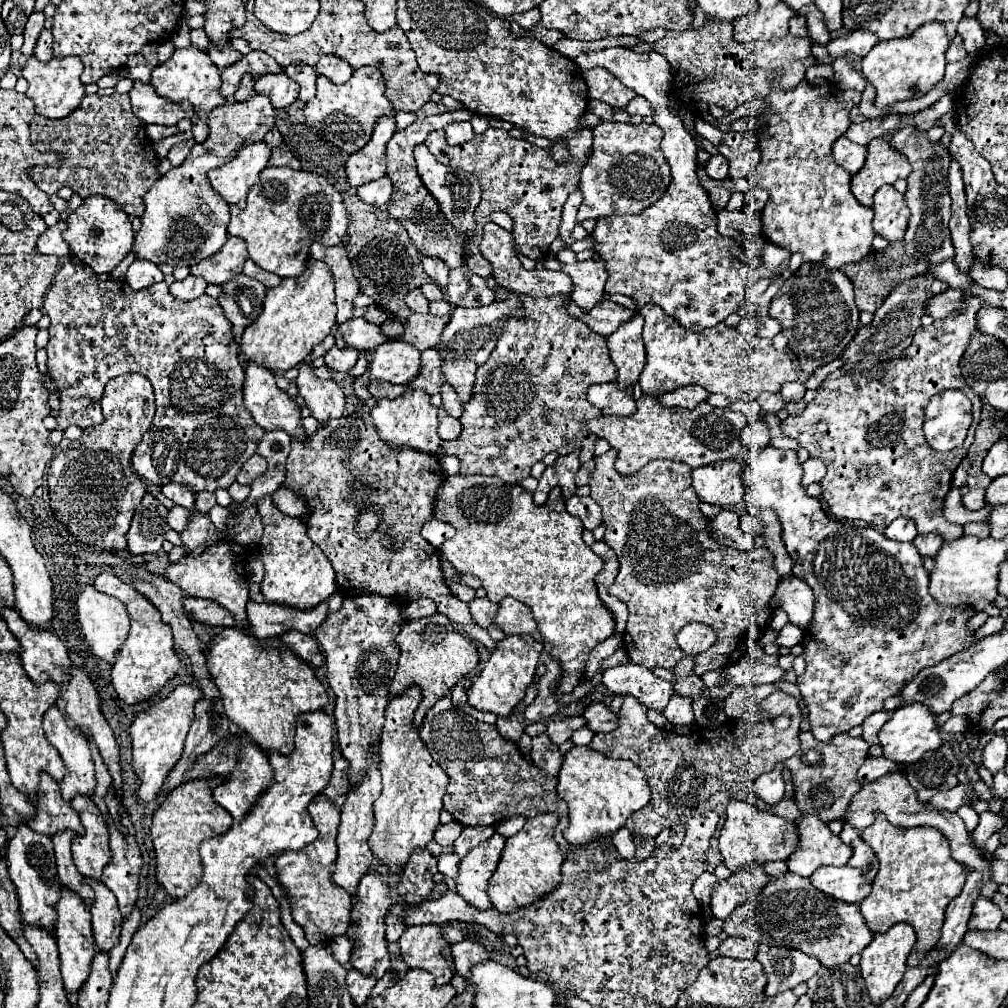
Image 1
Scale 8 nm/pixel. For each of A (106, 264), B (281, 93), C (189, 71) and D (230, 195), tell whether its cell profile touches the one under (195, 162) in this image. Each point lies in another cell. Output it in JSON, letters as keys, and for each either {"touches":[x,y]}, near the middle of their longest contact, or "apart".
{"A":{"touches":[133,241]},"B":{"touches":[265,96]},"C":{"touches":[216,106]},"D":{"touches":[224,164]}}

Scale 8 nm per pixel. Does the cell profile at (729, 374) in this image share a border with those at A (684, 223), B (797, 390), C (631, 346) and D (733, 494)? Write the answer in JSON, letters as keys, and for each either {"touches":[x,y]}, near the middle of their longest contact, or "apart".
{"A":{"touches":[677,320]},"B":{"touches":[787,382]},"C":{"touches":[643,344]},"D":"apart"}

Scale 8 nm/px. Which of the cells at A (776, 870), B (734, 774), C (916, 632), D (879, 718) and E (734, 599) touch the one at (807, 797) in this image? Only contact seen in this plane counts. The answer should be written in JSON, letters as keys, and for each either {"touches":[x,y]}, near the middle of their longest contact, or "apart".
{"A":"apart","B":{"touches":[792,791]},"C":{"touches":[829,739]},"D":{"touches":[865,741]},"E":"apart"}

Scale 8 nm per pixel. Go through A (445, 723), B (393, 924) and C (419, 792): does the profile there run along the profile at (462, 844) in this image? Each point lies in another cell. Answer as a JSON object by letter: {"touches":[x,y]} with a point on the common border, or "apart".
{"A":{"touches":[478,825]},"B":"apart","C":"apart"}

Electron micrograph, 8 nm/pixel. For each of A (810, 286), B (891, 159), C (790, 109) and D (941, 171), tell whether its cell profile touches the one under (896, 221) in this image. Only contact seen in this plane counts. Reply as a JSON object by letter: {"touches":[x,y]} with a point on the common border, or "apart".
{"A":"apart","B":{"touches":[877,190]},"C":{"touches":[872,220]},"D":{"touches":[909,217]}}

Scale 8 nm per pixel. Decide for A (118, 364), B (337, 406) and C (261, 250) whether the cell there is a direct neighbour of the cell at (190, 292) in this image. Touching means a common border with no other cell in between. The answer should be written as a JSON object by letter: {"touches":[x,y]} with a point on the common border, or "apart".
{"A":{"touches":[182,300]},"B":"apart","C":"apart"}

